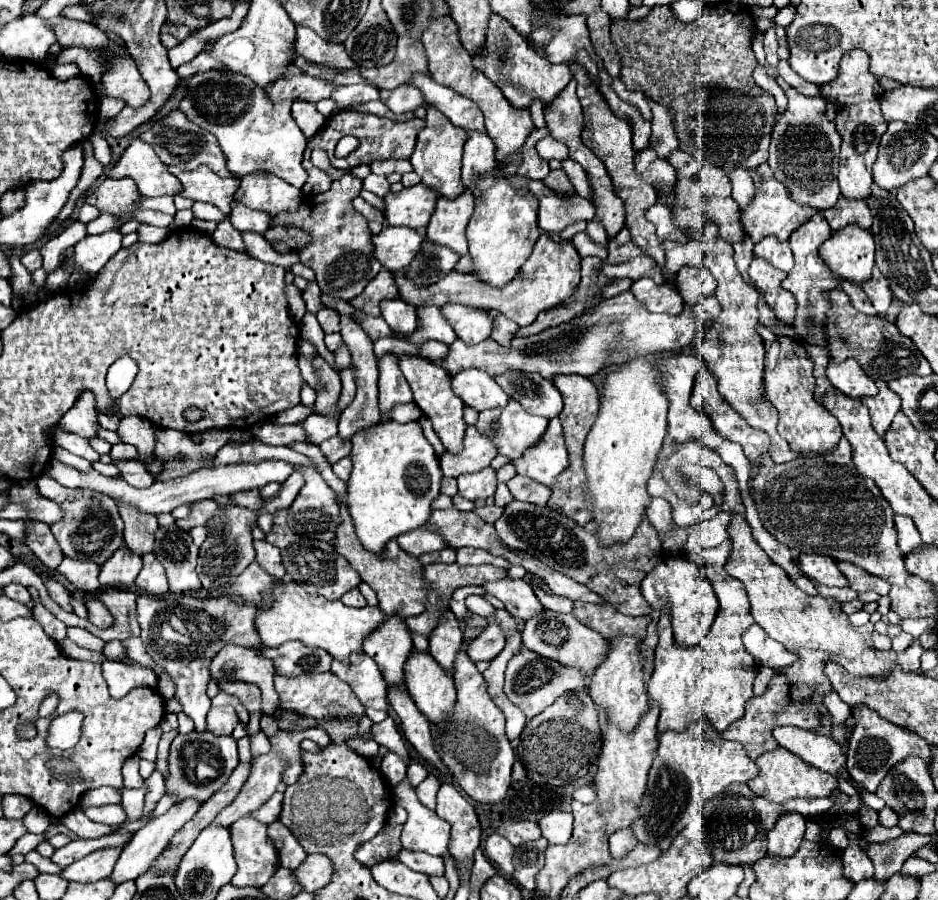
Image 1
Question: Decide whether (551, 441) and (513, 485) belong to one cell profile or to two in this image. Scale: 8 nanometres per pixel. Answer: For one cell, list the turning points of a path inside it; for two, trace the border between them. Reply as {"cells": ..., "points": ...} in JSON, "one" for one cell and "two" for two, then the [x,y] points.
{"cells":"two","points":[[517,474],[528,476],[530,477],[530,479],[534,479],[534,481],[538,481],[538,483],[543,483],[544,485],[547,485],[550,488]]}

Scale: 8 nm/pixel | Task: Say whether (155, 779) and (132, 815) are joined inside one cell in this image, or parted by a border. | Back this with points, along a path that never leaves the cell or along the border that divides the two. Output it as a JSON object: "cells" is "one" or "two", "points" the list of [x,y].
{"cells":"two","points":[[143,816],[144,799],[146,796],[147,789],[145,784]]}

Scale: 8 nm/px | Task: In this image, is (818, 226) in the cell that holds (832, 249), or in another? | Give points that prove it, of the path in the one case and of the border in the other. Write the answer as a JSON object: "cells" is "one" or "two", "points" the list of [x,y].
{"cells":"two","points":[[833,232],[832,236],[822,243],[822,246],[819,248],[819,254],[824,263],[826,263],[827,268],[830,268],[830,271],[841,280]]}

